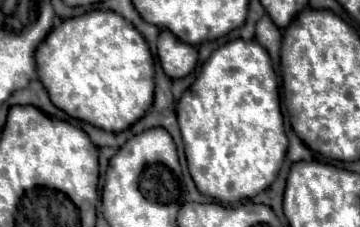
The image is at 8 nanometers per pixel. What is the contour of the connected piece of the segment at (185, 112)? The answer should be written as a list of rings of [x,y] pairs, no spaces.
[[[234,39],[212,51],[212,55],[202,65],[202,71],[196,81],[180,97],[176,113],[188,169],[200,193],[214,197],[222,203],[232,203],[258,195],[276,179],[282,159],[286,155],[288,139],[280,113],[276,73],[272,69],[268,51],[256,39]]]

